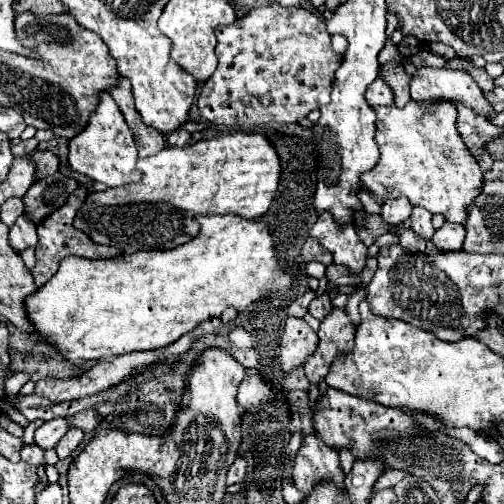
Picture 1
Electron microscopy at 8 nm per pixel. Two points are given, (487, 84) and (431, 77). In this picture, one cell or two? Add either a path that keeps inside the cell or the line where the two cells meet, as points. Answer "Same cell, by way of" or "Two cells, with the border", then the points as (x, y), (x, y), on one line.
Two cells, with the border (447, 66), (451, 69), (459, 69), (459, 71), (464, 71), (467, 75), (470, 75), (471, 79), (474, 79), (474, 82), (478, 84), (484, 93)

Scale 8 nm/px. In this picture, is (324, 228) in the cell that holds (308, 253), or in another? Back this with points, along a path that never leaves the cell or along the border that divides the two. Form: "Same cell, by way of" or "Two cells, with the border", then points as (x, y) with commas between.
Two cells, with the border (310, 237), (314, 237), (316, 240), (318, 240), (318, 242), (322, 245), (322, 248), (325, 248), (332, 255), (333, 262)

